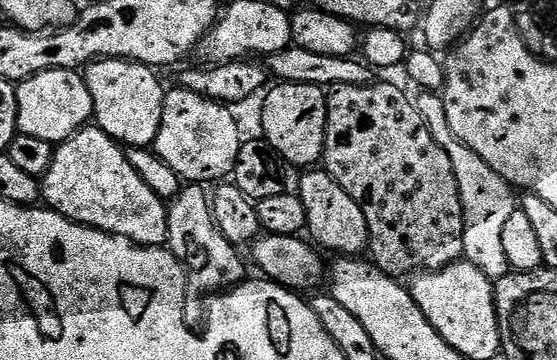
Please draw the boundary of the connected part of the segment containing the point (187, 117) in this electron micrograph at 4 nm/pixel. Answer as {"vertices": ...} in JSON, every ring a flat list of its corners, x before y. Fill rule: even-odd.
{"vertices":[[177,86,168,89,163,104,163,122,156,135,154,152,186,183,215,184,235,170,243,143,239,124,228,105,205,99]]}

